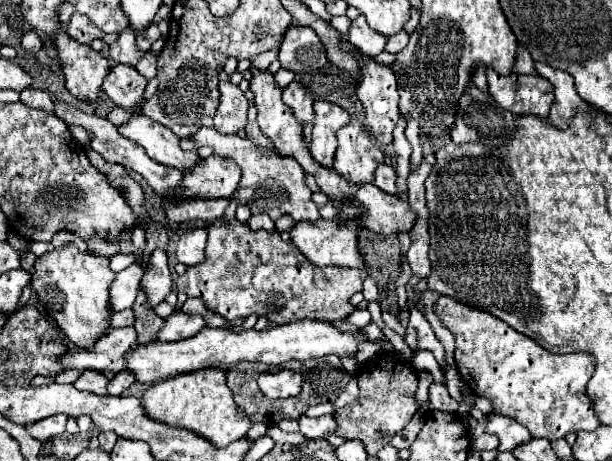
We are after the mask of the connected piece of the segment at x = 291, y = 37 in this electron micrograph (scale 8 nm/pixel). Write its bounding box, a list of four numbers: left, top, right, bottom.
[279,26,327,74]

